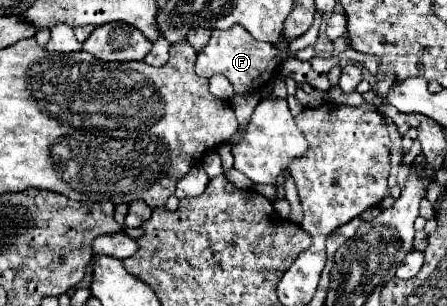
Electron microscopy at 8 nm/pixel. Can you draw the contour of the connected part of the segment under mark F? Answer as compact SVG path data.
M234 25L230 27L230 31L220 31L220 29L212 31L206 47L198 53L196 75L210 79L212 75L220 73L234 85L234 91L238 95L246 95L254 93L264 83L270 83L272 77L276 77L278 73L278 65L280 65L280 51L276 47L252 39L252 35L244 31L244 27Z

